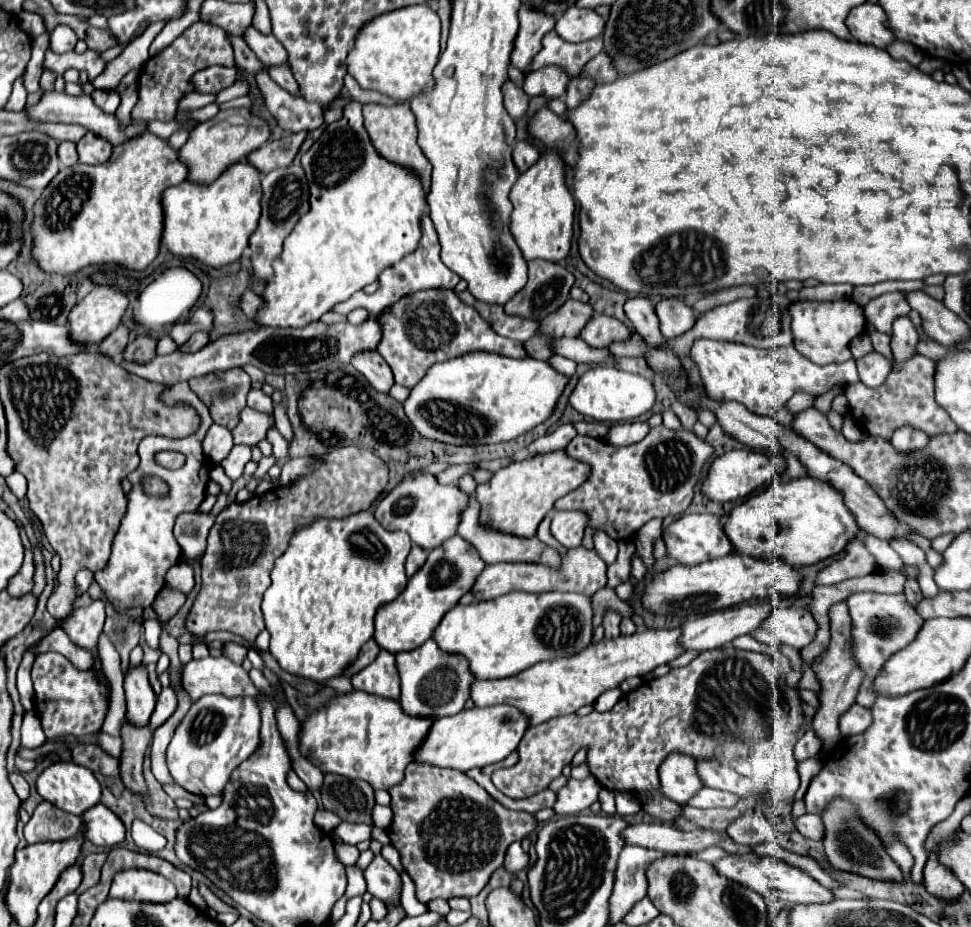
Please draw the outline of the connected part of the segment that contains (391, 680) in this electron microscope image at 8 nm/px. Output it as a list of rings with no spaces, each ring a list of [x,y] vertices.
[[[381,651],[377,659],[351,677],[351,685],[357,691],[365,691],[369,695],[399,699],[399,675],[395,669],[395,655],[389,651]]]

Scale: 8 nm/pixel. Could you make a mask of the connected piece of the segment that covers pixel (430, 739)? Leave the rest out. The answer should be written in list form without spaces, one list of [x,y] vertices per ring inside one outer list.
[[[509,705],[463,709],[457,715],[433,721],[429,733],[425,735],[425,741],[417,747],[417,753],[413,753],[413,761],[457,771],[485,767],[505,759],[511,751],[515,751],[525,729],[527,729],[525,715]]]

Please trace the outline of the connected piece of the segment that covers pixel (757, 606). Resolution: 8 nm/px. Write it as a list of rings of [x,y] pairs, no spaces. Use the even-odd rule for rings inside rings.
[[[757,601],[757,603],[741,603],[737,607],[729,607],[729,609],[721,609],[721,611],[713,611],[701,619],[693,619],[693,621],[685,621],[681,625],[683,637],[681,643],[685,645],[685,649],[695,649],[695,651],[707,651],[707,649],[717,649],[723,647],[725,643],[733,641],[739,635],[751,633],[759,627],[763,627],[763,623],[769,619],[769,613],[773,611],[773,607],[767,601]]]

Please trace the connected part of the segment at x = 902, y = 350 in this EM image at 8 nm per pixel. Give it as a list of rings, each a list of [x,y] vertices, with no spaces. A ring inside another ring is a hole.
[[[899,317],[893,323],[893,339],[891,339],[891,349],[893,349],[893,359],[897,363],[907,361],[909,357],[917,355],[917,331],[911,325],[909,317]]]

